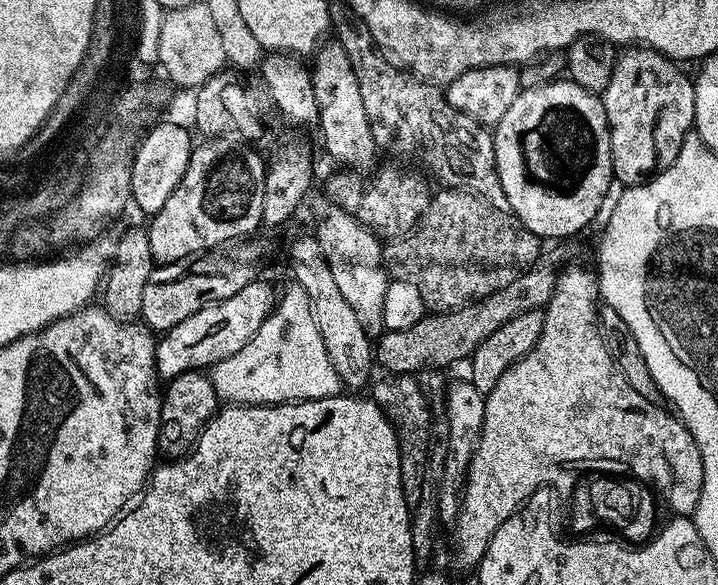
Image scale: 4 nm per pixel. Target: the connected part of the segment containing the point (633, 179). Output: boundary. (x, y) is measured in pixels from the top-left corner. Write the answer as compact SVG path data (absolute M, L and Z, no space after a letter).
M632 46L627 49L628 52L617 59L614 70L610 74L610 82L608 83L607 90L602 93L602 99L604 101L604 109L606 110L606 118L608 124L616 124L616 132L610 129L610 146L612 147L612 174L617 181L621 180L621 185L631 186L634 184L647 184L653 176L656 175L658 169L661 167L660 160L664 160L665 165L670 165L674 162L674 158L678 158L678 154L682 150L682 146L686 142L684 136L696 123L696 86L691 79L688 80L679 72L677 65L668 57L663 56L660 52L655 51L647 46Z

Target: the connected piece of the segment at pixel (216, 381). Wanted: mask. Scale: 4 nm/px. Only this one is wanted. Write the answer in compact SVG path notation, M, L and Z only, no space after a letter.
M294 282L290 286L277 304L275 301L274 307L246 344L228 358L222 358L211 365L210 377L221 401L232 406L267 406L302 400L321 400L327 396L335 396L341 391L340 375L336 373L326 354L326 346L322 342L322 334L318 334L318 326L314 326L310 298L306 298L306 290L301 284Z

